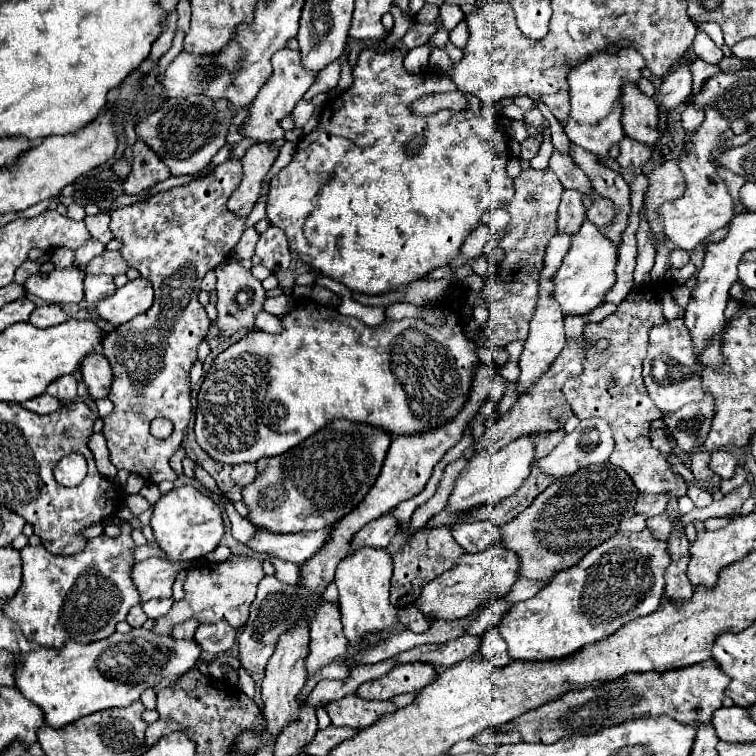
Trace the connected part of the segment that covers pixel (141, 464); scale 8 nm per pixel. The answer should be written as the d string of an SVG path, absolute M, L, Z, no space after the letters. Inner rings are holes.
M229 158L227 162L219 164L213 174L195 180L187 186L171 188L167 192L159 192L143 202L121 206L111 210L111 232L115 238L123 240L121 254L129 262L129 266L137 268L143 278L151 280L155 290L155 302L145 312L135 316L131 322L125 322L107 338L103 340L103 354L113 366L113 388L111 388L111 402L115 404L113 412L103 418L105 428L103 436L107 438L111 462L117 468L125 468L129 472L135 472L143 476L147 482L159 484L163 480L175 480L175 472L169 466L169 458L179 450L183 440L183 430L189 424L191 418L191 390L189 390L189 370L193 368L197 360L197 346L207 334L209 318L205 314L205 308L199 304L199 292L201 292L201 280L209 270L215 270L221 262L225 262L233 248L237 246L243 230L245 220L239 214L231 212L227 208L227 200L235 192L235 186L243 180L243 166L239 158ZM155 418L169 418L175 424L173 434L167 440L157 440L151 436L149 426Z

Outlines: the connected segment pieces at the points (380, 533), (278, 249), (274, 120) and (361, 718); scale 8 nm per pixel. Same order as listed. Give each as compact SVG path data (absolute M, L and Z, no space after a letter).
M389 514L369 522L367 526L363 526L353 536L353 540L351 540L351 552L349 554L355 554L357 550L367 548L367 546L371 546L371 548L385 548L391 542L391 538L395 536L397 528L399 528L397 520L391 518Z
M269 226L255 248L255 254L261 258L261 264L277 274L277 272L285 272L289 268L291 262L291 252L289 252L289 244L287 244L287 236L281 228Z
M291 48L279 50L271 58L271 66L273 66L273 74L269 76L269 80L263 84L263 88L257 94L257 98L253 100L253 104L249 108L249 116L247 116L247 126L243 130L245 136L255 138L259 142L273 142L277 138L284 137L285 131L279 126L279 122L283 120L283 116L291 114L295 104L303 98L303 94L319 78L319 72L307 70L303 66L299 50L291 50Z
M355 694L341 698L337 702L331 702L327 706L327 714L331 718L333 726L351 726L357 730L363 730L371 724L375 724L381 716L391 714L395 706L385 700L385 702L367 702L357 698Z

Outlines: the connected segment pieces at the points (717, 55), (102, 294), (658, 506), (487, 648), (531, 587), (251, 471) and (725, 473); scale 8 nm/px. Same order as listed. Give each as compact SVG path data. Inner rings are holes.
M699 28L697 36L693 40L693 52L697 54L697 58L709 62L709 64L719 64L723 58L723 52L719 46L715 46L715 42Z
M87 276L85 278L85 300L99 302L107 296L115 294L115 284L111 276Z
M639 494L637 502L635 502L635 512L643 512L647 514L647 518L657 516L661 512L665 512L669 502L669 496L663 494Z
M497 626L489 628L485 632L485 636L481 638L481 654L493 666L507 666L511 662L511 658L507 654L507 644L503 642Z
M519 578L515 582L515 586L511 588L511 592L504 599L508 602L509 606L515 604L515 602L521 602L521 600L527 600L527 598L535 596L535 592L543 588L543 584L545 582L533 582L533 580L527 580L527 578Z
M237 464L237 466L233 466L231 478L235 480L235 484L247 486L257 478L257 468L255 468L255 464Z
M717 450L717 452L711 454L709 464L719 476L731 478L735 474L735 468L737 468L737 458L729 450Z

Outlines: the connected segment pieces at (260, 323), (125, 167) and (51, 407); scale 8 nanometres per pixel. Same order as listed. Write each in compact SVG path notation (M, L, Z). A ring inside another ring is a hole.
M269 312L257 314L255 324L257 324L257 328L263 330L263 332L271 332L271 334L283 332L283 322L281 322L281 318L279 318L279 316L273 316L273 314L269 314Z
M122 155L120 158L116 159L111 166L111 169L117 174L119 180L124 181L131 171L131 163L125 159L124 155Z
M43 394L41 398L33 398L33 400L27 400L21 404L23 408L35 412L35 414L51 414L55 412L57 408L61 408L61 402L57 398L51 398L49 394Z

